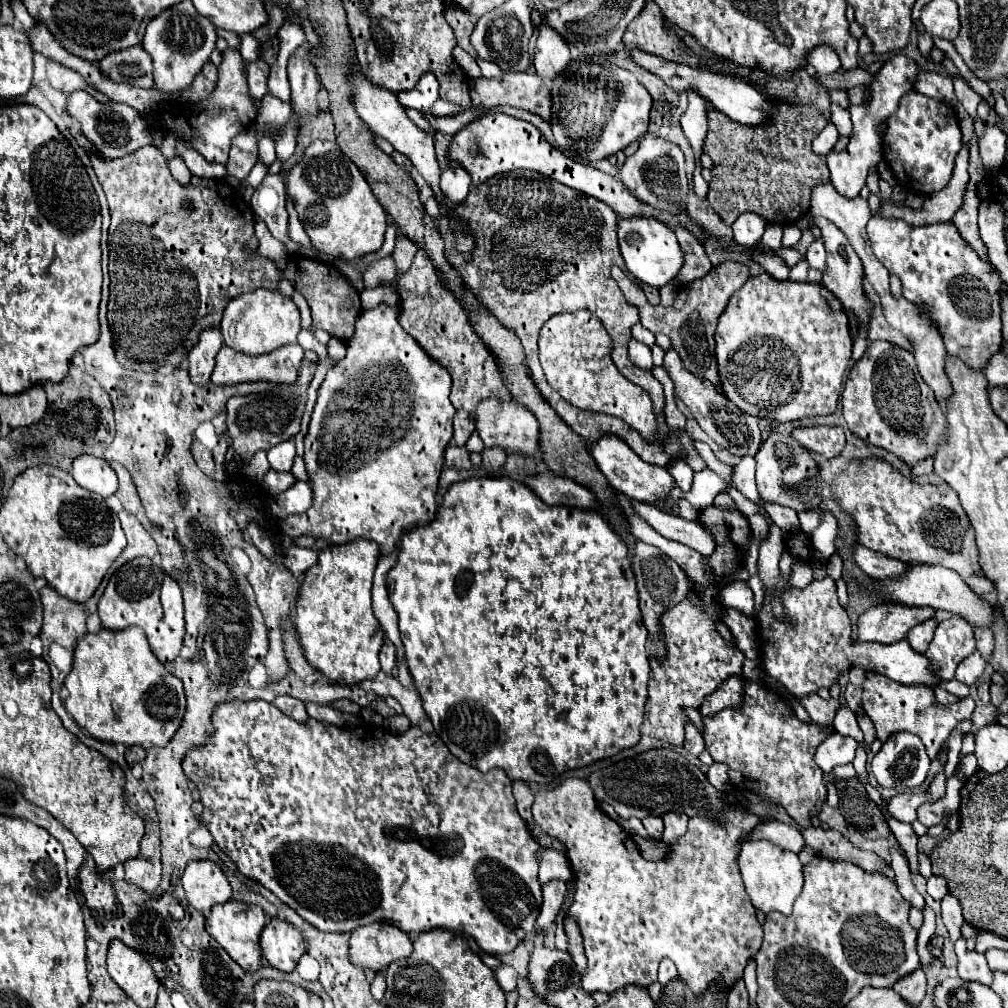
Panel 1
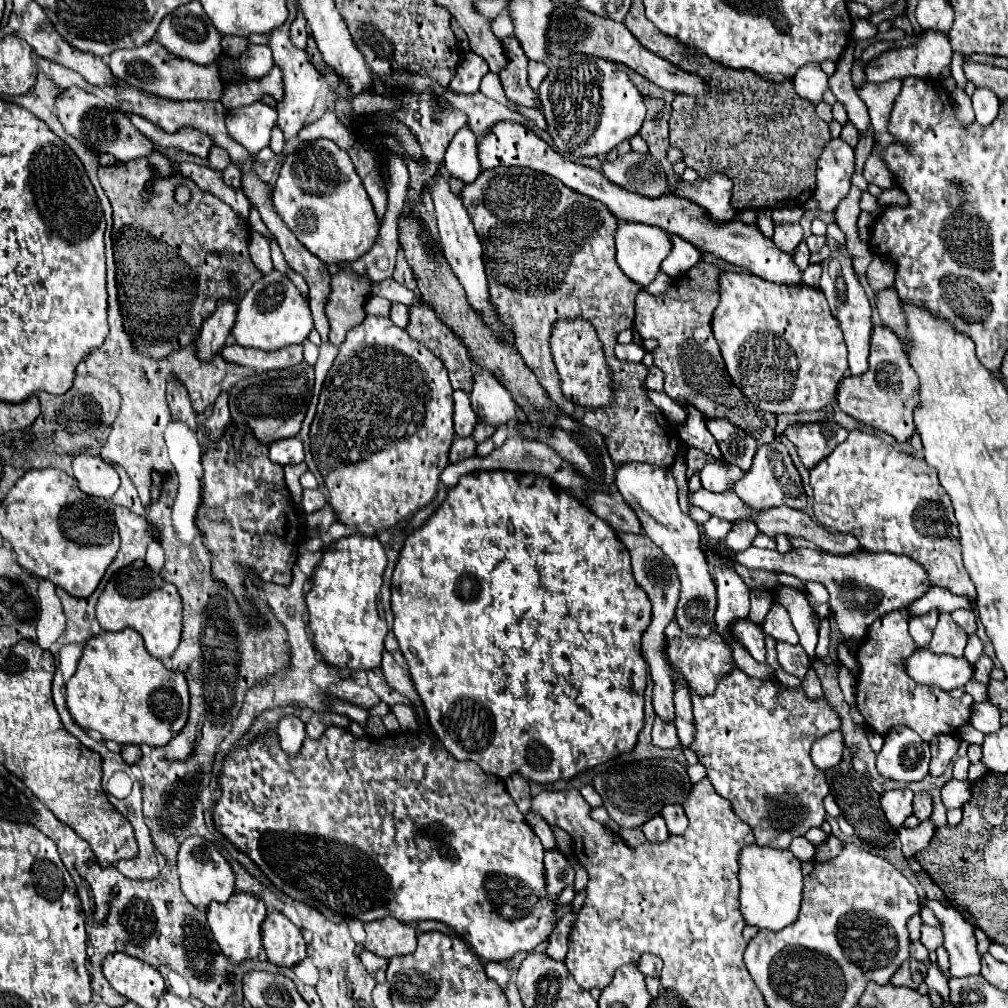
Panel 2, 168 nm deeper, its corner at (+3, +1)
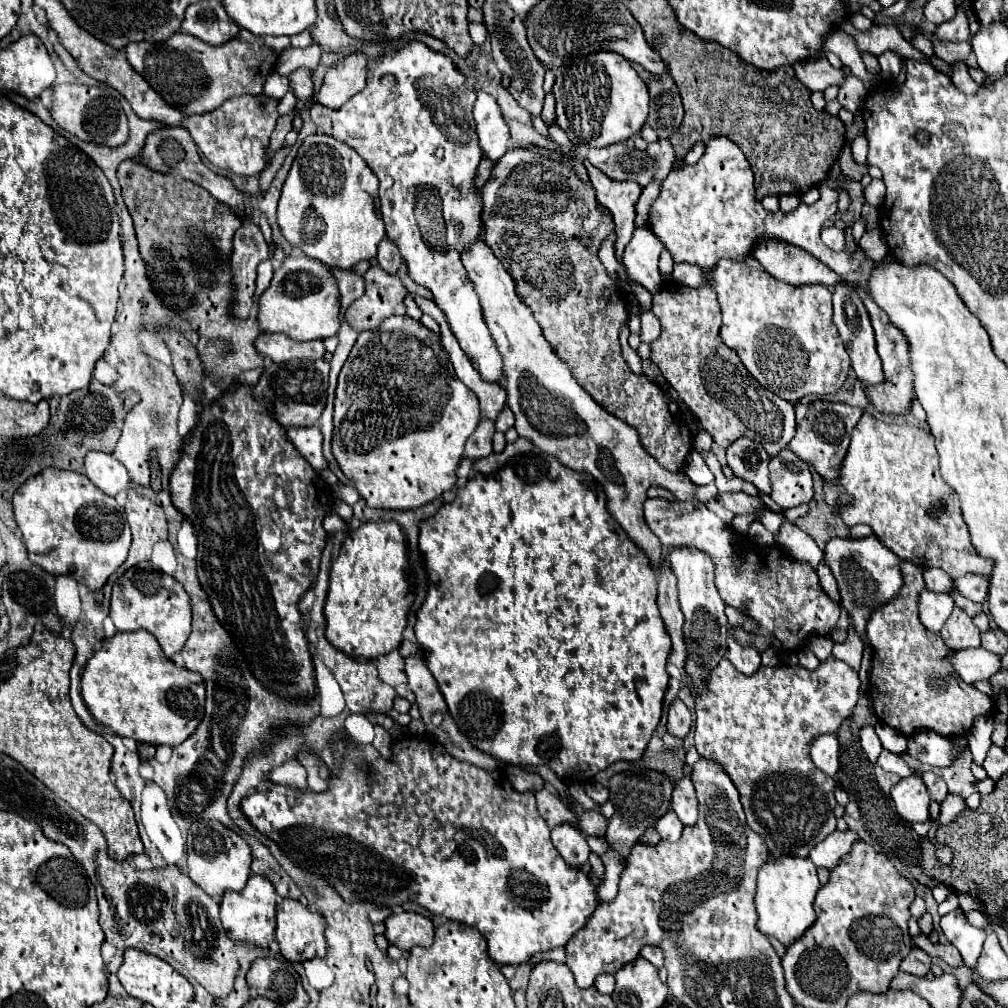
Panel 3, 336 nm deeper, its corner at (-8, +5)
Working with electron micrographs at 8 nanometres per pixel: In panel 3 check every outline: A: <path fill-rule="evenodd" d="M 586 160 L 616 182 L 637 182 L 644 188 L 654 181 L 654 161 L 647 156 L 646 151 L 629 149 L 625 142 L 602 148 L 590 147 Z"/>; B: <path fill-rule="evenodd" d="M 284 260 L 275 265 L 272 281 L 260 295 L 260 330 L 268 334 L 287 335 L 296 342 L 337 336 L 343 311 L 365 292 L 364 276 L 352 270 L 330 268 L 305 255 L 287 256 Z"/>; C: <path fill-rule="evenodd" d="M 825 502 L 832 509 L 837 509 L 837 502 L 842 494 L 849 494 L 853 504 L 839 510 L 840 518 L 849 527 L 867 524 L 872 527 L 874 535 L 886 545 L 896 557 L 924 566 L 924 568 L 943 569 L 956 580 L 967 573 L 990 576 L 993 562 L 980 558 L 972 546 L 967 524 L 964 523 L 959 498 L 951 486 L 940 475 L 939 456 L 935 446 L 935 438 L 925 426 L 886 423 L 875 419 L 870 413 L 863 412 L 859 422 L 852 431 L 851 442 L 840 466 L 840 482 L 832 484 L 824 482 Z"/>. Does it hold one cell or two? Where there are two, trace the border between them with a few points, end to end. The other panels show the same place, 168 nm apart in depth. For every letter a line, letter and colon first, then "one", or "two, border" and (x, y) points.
A: one
B: two, border (330, 268), (338, 287), (339, 305), (343, 310)
C: one

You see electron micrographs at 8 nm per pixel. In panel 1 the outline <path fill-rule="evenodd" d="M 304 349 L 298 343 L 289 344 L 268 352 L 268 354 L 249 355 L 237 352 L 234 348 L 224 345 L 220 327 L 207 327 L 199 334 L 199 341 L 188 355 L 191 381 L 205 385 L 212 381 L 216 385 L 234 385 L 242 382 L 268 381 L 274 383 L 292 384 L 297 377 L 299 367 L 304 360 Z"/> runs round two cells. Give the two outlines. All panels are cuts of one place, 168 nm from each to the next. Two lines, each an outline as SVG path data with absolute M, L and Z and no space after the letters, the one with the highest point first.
M207 327L199 334L199 341L188 355L191 381L195 384L205 385L210 382L211 374L215 367L215 357L219 349L224 346L224 340L221 335L220 327Z
M298 343L289 344L261 355L243 354L243 352L237 352L234 348L224 345L215 357L215 367L210 381L216 385L234 385L256 381L292 384L297 377L301 362L304 360L303 354L304 349Z

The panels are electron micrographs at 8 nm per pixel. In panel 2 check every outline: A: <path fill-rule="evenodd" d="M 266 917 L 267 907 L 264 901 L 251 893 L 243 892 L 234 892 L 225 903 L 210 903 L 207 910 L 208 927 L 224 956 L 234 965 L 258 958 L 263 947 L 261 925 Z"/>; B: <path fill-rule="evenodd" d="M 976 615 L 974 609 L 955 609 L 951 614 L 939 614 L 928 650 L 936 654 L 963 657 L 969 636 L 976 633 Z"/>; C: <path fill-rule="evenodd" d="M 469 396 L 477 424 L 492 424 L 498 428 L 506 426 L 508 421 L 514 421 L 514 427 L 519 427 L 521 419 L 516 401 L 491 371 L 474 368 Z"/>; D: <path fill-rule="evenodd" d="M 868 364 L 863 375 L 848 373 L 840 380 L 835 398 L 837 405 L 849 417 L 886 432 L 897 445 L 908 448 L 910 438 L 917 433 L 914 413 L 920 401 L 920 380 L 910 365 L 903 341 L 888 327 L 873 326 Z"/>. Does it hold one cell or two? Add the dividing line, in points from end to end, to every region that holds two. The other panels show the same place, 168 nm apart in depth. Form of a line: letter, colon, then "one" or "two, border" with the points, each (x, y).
A: one
B: two, border (951, 614), (951, 618), (968, 636)
C: one
D: one

